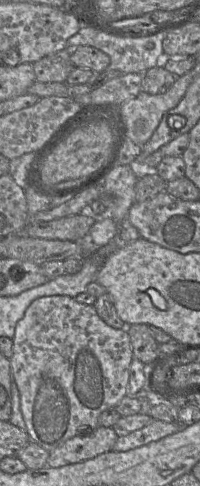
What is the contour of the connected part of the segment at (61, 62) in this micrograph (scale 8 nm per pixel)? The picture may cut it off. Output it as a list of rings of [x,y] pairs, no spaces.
[[[67,46],[66,49],[32,63],[36,80],[45,83],[65,83],[68,75],[74,68],[71,62],[72,49],[74,48]]]

